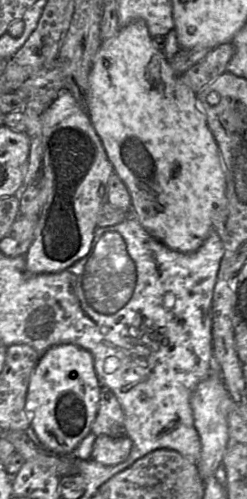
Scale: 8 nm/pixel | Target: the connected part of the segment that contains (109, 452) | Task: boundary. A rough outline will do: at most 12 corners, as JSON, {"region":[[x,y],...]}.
{"region":[[97,436],[91,460],[114,466],[132,448],[127,436]]}

